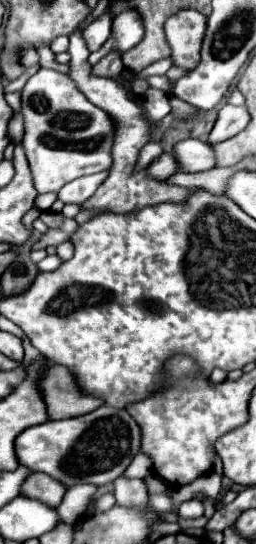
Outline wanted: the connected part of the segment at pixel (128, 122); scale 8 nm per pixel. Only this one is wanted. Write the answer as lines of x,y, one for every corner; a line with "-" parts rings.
82,28
69,36
68,54
70,54
68,76
76,82
76,86
82,90
82,94
92,104
106,110
112,116
112,120
116,122
116,138
114,138
114,148
112,148
114,164
110,168
110,176
96,190
96,194
84,202
84,208
110,208
110,212
126,214
126,212
134,212
134,210
140,210
140,208
150,206
150,204
160,204
160,202
168,202
168,200
170,202
186,200
190,190
152,180
146,174
146,170
140,170
140,172
134,170
136,160
138,160
138,150
150,140
150,128
152,126
146,120
144,112
128,98
126,84
122,84
118,80
110,80
110,78
94,78
94,74
90,74
90,70
92,70
92,64
88,62
90,52
88,52
84,40
82,40

